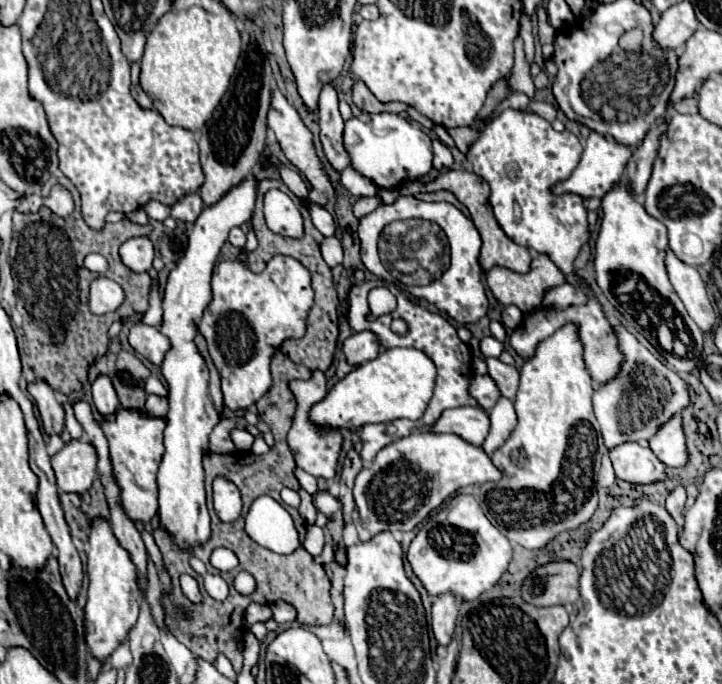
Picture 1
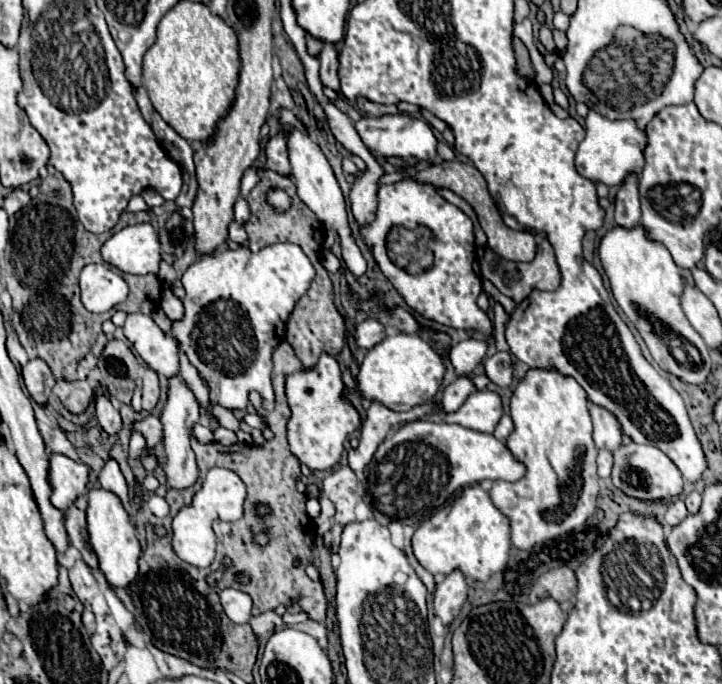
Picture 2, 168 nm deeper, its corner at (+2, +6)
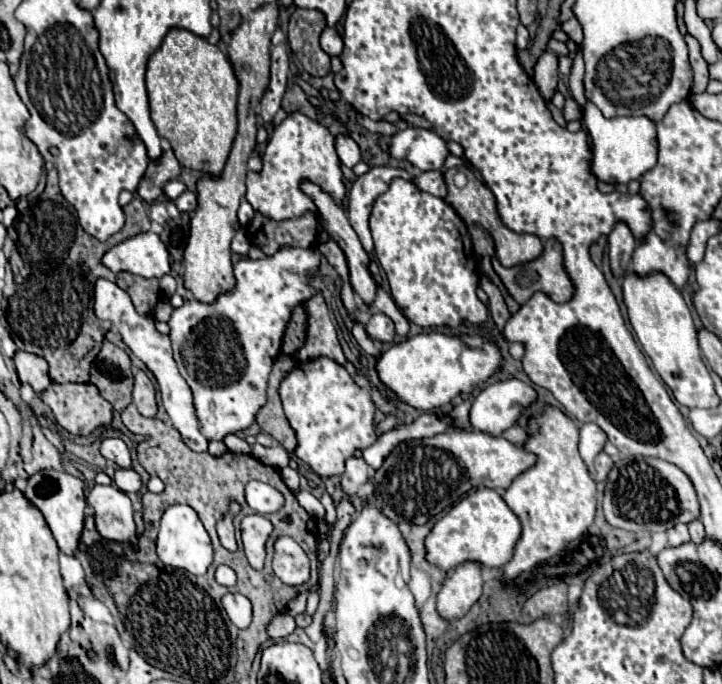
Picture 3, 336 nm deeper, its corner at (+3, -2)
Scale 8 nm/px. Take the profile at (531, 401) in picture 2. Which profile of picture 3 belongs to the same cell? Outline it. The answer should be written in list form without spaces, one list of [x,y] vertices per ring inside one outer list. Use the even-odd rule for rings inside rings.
[[[545,406],[543,412],[529,418],[527,440],[523,450],[537,456],[537,462],[519,474],[505,490],[503,500],[521,522],[521,538],[515,544],[513,558],[501,568],[503,578],[513,578],[525,570],[546,563],[553,554],[561,552],[571,540],[579,538],[595,520],[597,486],[579,456],[579,426],[557,406]]]

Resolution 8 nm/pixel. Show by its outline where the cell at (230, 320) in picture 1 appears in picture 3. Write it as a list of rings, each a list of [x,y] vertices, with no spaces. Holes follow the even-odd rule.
[[[281,248],[269,258],[241,258],[235,270],[235,288],[221,292],[215,302],[205,304],[199,300],[189,300],[181,308],[173,310],[169,318],[169,338],[173,344],[173,358],[185,382],[193,392],[195,416],[201,424],[201,432],[207,440],[223,440],[229,432],[239,432],[255,422],[259,408],[265,404],[267,378],[271,366],[281,352],[283,332],[297,304],[311,298],[311,282],[319,274],[321,254],[315,248]]]

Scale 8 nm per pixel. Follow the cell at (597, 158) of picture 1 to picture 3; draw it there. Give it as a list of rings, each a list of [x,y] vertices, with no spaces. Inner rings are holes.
[[[587,102],[583,108],[583,124],[591,136],[591,174],[599,182],[607,184],[629,184],[631,180],[639,180],[647,170],[657,164],[657,132],[655,122],[645,116],[625,116],[607,120],[593,102]]]

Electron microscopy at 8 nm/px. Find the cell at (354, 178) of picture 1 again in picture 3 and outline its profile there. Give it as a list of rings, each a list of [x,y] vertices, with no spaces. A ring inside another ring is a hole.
[[[345,146],[345,148],[339,150],[339,160],[341,160],[345,166],[353,168],[353,166],[361,160],[361,154],[359,154],[359,150],[357,150],[355,146]]]

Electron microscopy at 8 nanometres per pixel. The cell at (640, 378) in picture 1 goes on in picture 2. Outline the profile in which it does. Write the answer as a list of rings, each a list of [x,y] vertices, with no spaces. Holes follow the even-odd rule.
[[[588,406],[590,416],[592,416],[592,438],[594,438],[594,446],[596,448],[608,448],[608,450],[616,450],[620,446],[622,434],[620,434],[620,424],[618,420],[602,406]]]

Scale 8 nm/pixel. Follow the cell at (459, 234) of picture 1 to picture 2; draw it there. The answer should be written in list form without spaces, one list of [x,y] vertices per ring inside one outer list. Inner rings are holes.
[[[416,180],[384,184],[378,190],[376,218],[372,224],[362,228],[360,234],[366,246],[370,246],[384,276],[392,282],[404,302],[422,318],[462,330],[474,328],[484,332],[486,336],[492,334],[492,322],[488,314],[476,304],[476,298],[482,292],[482,278],[476,260],[472,220],[460,208],[444,200],[438,194],[436,186]],[[394,222],[402,222],[402,226],[418,226],[418,222],[422,222],[422,226],[430,226],[430,230],[434,230],[434,266],[430,266],[426,274],[402,274],[402,270],[398,270],[398,266],[394,266],[394,262],[386,258],[386,230],[390,230]]]

